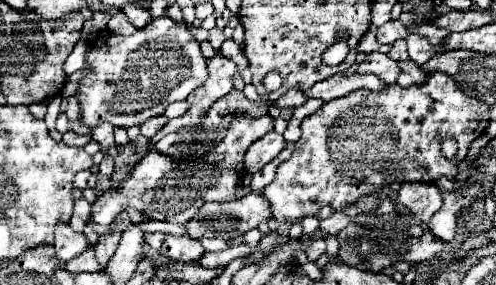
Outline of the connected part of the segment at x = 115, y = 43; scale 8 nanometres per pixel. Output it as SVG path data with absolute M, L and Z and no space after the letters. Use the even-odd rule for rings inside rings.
M156 17L146 27L138 29L132 37L106 35L88 41L90 49L86 63L92 67L92 73L80 81L78 99L82 105L82 121L88 127L98 125L100 121L110 121L114 127L132 127L142 125L154 115L162 115L166 105L172 101L186 99L204 79L206 79L206 59L200 51L200 43L188 33L186 23L176 23L170 17Z

